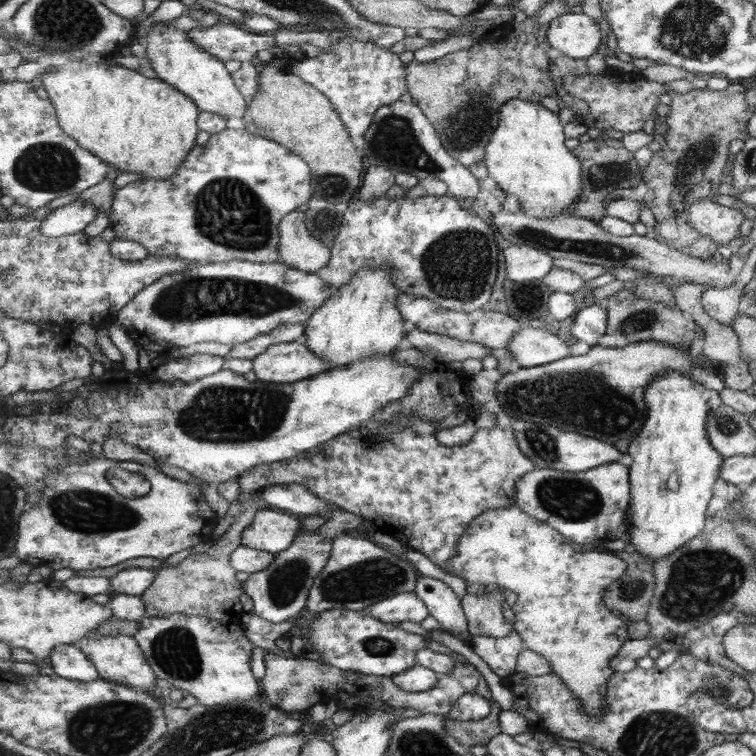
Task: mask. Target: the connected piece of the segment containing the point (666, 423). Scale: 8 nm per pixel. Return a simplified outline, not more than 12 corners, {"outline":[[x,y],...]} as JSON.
{"outline":[[669,369],[627,448],[629,544],[657,562],[704,532],[724,454],[717,390]]}

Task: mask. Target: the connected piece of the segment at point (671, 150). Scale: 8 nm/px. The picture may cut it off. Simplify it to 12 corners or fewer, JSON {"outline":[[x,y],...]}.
{"outline":[[745,86],[671,94],[643,171],[655,239],[694,258],[719,244],[689,206],[721,192],[749,139]]}

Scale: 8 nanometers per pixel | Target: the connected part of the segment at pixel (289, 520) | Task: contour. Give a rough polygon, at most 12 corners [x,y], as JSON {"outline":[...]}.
{"outline":[[266,507],[243,530],[242,545],[279,554],[301,520]]}

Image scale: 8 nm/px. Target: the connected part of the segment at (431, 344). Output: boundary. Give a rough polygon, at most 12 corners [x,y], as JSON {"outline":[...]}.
{"outline":[[418,329],[407,340],[445,363],[483,360],[494,349]]}

